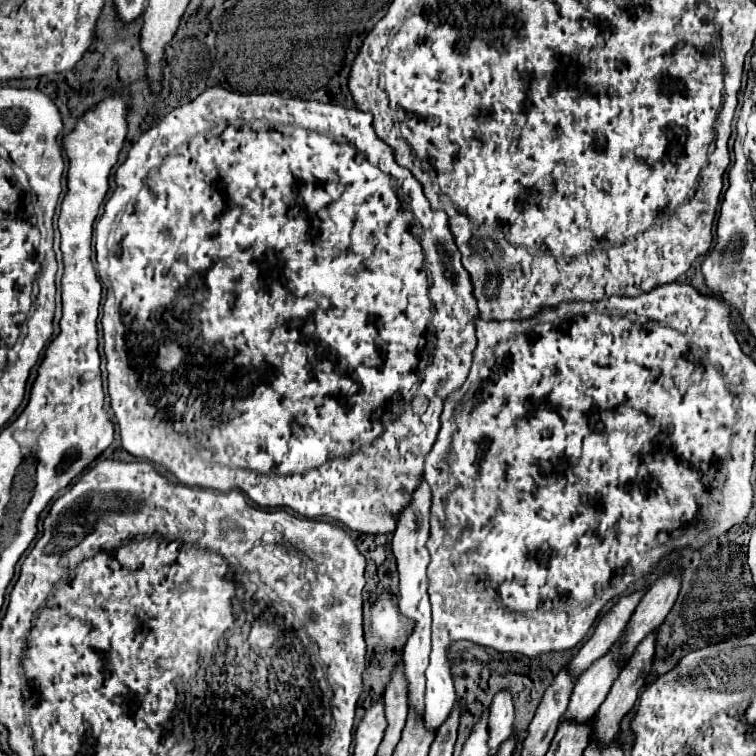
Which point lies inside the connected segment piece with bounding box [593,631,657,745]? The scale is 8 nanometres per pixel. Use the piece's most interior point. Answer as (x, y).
(624, 693)

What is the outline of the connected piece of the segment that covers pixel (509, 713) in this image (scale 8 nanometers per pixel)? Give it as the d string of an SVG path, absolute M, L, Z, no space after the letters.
M501 689L491 703L491 717L489 717L489 755L495 755L499 745L513 733L513 719L515 707L509 689Z

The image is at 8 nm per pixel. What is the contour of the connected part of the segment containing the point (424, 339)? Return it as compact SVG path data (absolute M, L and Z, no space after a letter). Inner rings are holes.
M211 87L211 89L205 89L199 97L195 97L195 101L173 109L155 127L147 129L139 137L139 141L133 145L133 149L129 151L127 161L123 165L119 165L119 169L115 173L115 183L117 183L117 189L113 191L113 197L109 197L109 201L105 203L105 213L99 219L97 229L95 229L95 251L97 251L99 267L103 267L103 257L105 257L105 261L107 261L107 269L105 269L107 271L107 281L111 283L111 287L109 287L111 295L105 301L107 309L103 309L101 325L103 325L103 341L105 341L103 351L105 351L105 357L107 357L107 373L109 373L109 377L107 377L109 399L111 399L113 415L115 415L115 419L119 423L123 449L127 449L133 457L151 461L151 463L167 469L179 483L189 485L189 487L205 487L205 489L215 489L215 491L241 489L253 503L257 503L261 507L289 507L291 511L303 515L305 519L329 519L329 521L335 521L335 523L341 523L341 525L349 527L351 531L369 533L369 535L393 533L397 529L397 521L399 521L401 511L411 503L413 491L423 481L423 459L431 451L433 443L437 441L437 433L439 433L439 427L441 427L441 419L439 417L441 417L441 411L443 411L443 401L455 389L459 389L465 383L467 375L469 375L471 361L473 361L473 351L475 351L475 345L477 345L475 319L477 319L479 311L477 311L477 299L473 297L471 277L469 277L467 269L461 263L461 253L459 253L455 237L453 237L453 233L449 229L449 217L443 211L431 209L427 197L423 197L421 183L405 167L395 163L393 149L387 143L383 143L377 137L375 129L373 129L373 115L371 113L363 113L359 109L347 109L347 107L341 107L341 105L333 105L333 103L303 101L303 99L293 99L293 97L283 99L277 93L263 93L263 95L251 93L251 95L245 95L245 93L227 91L223 87ZM405 197L411 197L411 203L413 203L411 207L407 205ZM271 249L277 253L277 257L273 257L271 263L269 263L267 261L267 251L271 251ZM431 299L435 299L435 331L433 331L433 301ZM419 397L427 399L427 409L421 415L415 415L415 411L419 411ZM395 403L407 403L405 413L403 415L397 415L397 413L385 413L383 415L383 411L387 411L387 407L395 407Z

